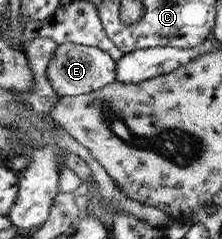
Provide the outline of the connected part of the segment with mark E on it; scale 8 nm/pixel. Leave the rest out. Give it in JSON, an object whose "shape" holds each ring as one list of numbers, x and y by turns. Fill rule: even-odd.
{"shape":[[58,44,47,67,47,78,60,97,76,96,115,82,115,60,94,46]]}

